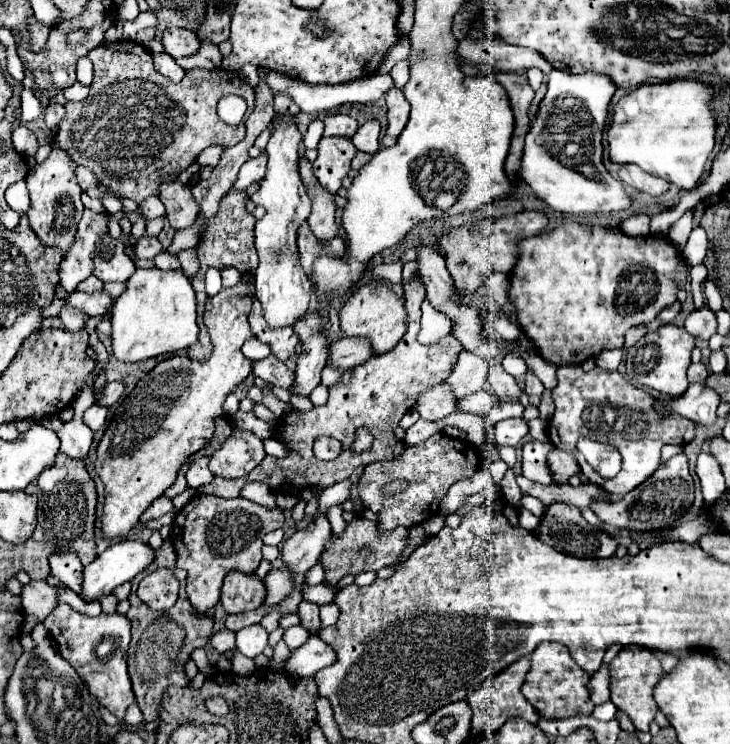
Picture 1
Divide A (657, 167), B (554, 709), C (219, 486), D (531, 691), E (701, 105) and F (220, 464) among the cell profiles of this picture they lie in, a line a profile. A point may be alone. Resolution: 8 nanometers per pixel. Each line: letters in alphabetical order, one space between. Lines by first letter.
A E
B D
C
F

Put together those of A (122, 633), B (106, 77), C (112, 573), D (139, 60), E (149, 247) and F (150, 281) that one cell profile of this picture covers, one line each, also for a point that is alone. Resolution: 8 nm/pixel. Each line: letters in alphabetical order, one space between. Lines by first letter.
A
B D
C
E
F

